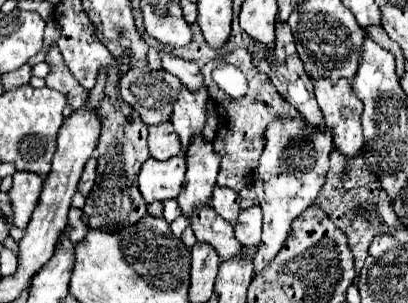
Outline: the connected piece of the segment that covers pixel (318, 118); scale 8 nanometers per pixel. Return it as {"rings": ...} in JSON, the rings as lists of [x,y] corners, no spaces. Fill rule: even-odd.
{"rings":[[[278,20],[276,24],[276,48],[272,54],[268,54],[268,50],[264,50],[264,46],[256,44],[256,50],[254,50],[254,62],[258,66],[258,70],[262,70],[270,82],[276,86],[278,94],[288,102],[292,104],[302,116],[304,120],[308,122],[308,126],[312,128],[324,128],[324,114],[314,98],[314,86],[312,86],[312,78],[304,72],[304,66],[302,66],[302,60],[296,52],[296,44],[294,44],[294,36],[290,32],[290,26],[288,24],[282,24]]]}

